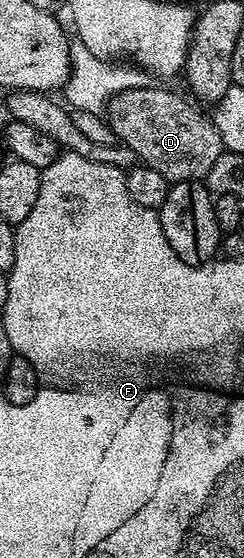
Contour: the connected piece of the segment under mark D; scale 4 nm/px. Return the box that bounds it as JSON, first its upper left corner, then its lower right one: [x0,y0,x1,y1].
[109,84,225,184]

